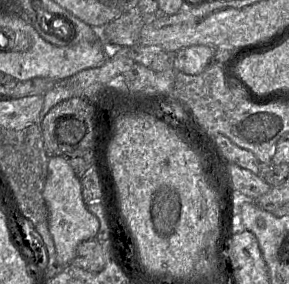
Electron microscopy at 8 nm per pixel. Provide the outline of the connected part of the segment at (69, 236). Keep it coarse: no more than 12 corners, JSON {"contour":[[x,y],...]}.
{"contour":[[64,156],[48,158],[43,198],[56,262],[70,265],[95,239],[81,179]]}

